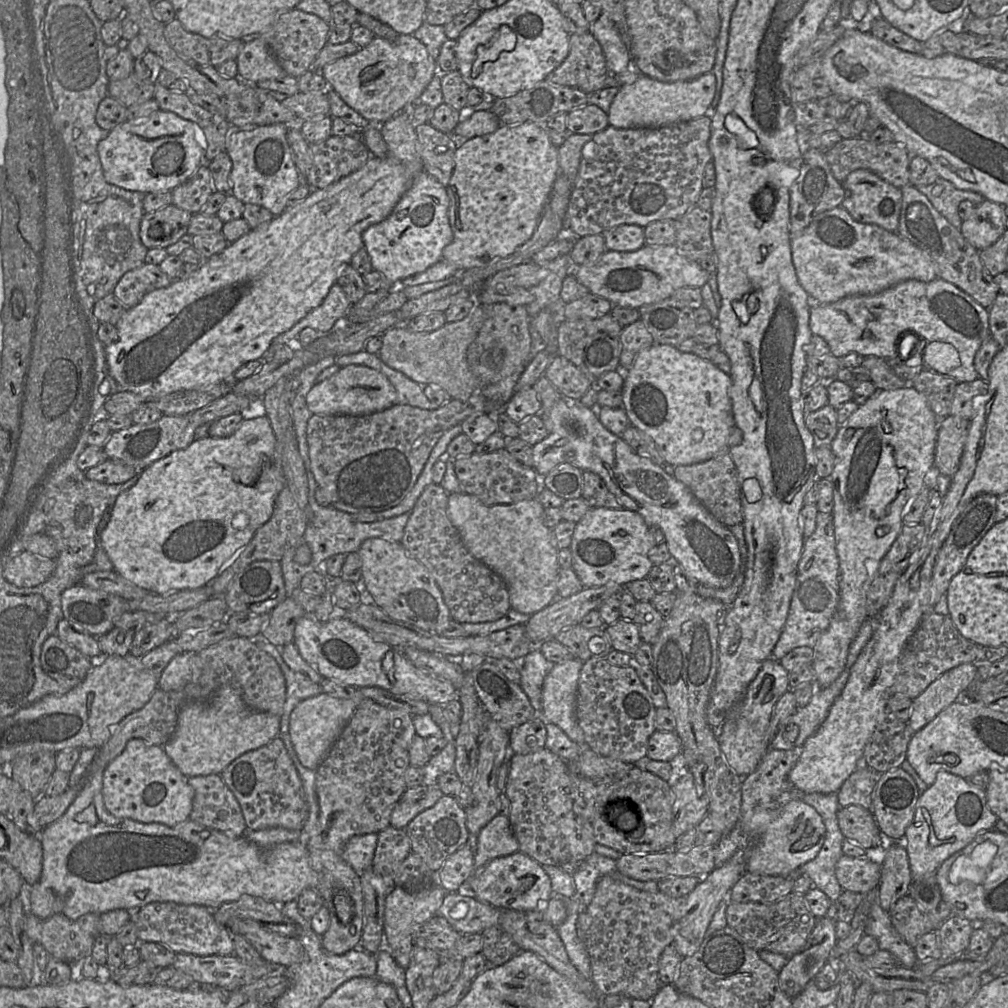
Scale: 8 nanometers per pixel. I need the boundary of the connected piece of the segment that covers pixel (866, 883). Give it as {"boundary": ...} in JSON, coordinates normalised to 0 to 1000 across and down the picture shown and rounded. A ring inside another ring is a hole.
{"boundary":[[[835,848],[828,858],[828,868],[836,883],[859,887],[872,879],[875,860],[872,850]]]}

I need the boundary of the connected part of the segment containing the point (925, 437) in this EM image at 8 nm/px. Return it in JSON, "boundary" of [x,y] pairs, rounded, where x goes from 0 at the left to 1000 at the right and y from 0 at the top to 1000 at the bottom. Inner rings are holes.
{"boundary":[[[900,382],[890,387],[870,387],[857,401],[852,402],[850,407],[846,409],[836,422],[832,422],[831,429],[824,438],[823,445],[828,453],[828,460],[826,467],[822,473],[827,481],[826,496],[827,501],[825,505],[825,513],[827,520],[827,531],[829,537],[829,548],[832,556],[832,596],[830,604],[823,616],[822,622],[813,632],[809,641],[807,642],[807,655],[805,657],[808,666],[808,677],[810,683],[819,683],[823,681],[834,669],[838,663],[842,642],[845,636],[850,631],[850,628],[855,618],[861,613],[859,606],[859,590],[861,582],[863,581],[873,557],[884,544],[885,540],[894,528],[896,518],[896,511],[900,506],[904,497],[911,491],[915,484],[920,480],[921,474],[925,470],[925,464],[928,458],[928,446],[931,434],[931,423],[933,416],[922,404],[919,395],[912,390],[905,382]],[[877,420],[884,423],[885,428],[879,430],[877,427]]]}

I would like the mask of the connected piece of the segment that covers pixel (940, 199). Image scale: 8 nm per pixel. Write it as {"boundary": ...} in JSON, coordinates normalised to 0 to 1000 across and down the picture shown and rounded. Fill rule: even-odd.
{"boundary":[[[931,176],[931,178],[923,184],[911,185],[909,187],[917,192],[926,205],[951,229],[955,220],[955,217],[953,217],[950,211],[951,202],[956,198],[960,198],[970,203],[977,198],[973,192],[961,188],[952,188],[942,180],[934,176]],[[929,184],[937,185],[937,189],[933,194],[926,193],[925,189]]]}

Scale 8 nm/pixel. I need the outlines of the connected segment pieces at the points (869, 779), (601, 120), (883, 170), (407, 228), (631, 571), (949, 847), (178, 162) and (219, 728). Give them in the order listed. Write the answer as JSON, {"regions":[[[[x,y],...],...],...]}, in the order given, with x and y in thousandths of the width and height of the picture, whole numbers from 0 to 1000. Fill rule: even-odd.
{"regions":[[[[851,760],[830,786],[833,802],[852,799],[865,805],[865,786],[872,768],[860,760]]],[[[582,103],[563,112],[563,129],[569,133],[589,134],[603,124],[603,114],[591,104]]],[[[859,135],[834,138],[826,146],[818,149],[818,157],[829,179],[836,182],[847,169],[859,168],[888,186],[895,187],[903,183],[902,163],[904,154],[888,141],[867,142]]],[[[422,170],[415,172],[407,187],[401,191],[388,212],[380,219],[366,224],[359,232],[370,268],[380,272],[387,286],[378,286],[363,291],[354,301],[348,303],[342,318],[351,313],[364,313],[366,310],[391,287],[407,274],[421,270],[438,257],[439,247],[449,239],[446,223],[445,195],[442,187]]],[[[586,503],[571,519],[565,541],[567,563],[579,583],[591,583],[602,578],[621,580],[626,576],[642,573],[648,563],[644,548],[650,542],[644,523],[631,507]]],[[[932,765],[928,776],[913,787],[907,811],[897,827],[905,873],[928,866],[938,852],[959,839],[972,826],[985,823],[989,813],[979,800],[977,784],[966,780],[961,773]],[[915,802],[922,806],[924,825]]],[[[156,109],[145,117],[124,120],[113,126],[96,144],[104,179],[128,189],[171,190],[185,181],[202,161],[198,127],[172,111]]],[[[192,695],[178,706],[175,723],[161,740],[165,749],[186,771],[218,768],[240,748],[277,731],[278,712],[245,701],[239,695]]]]}

